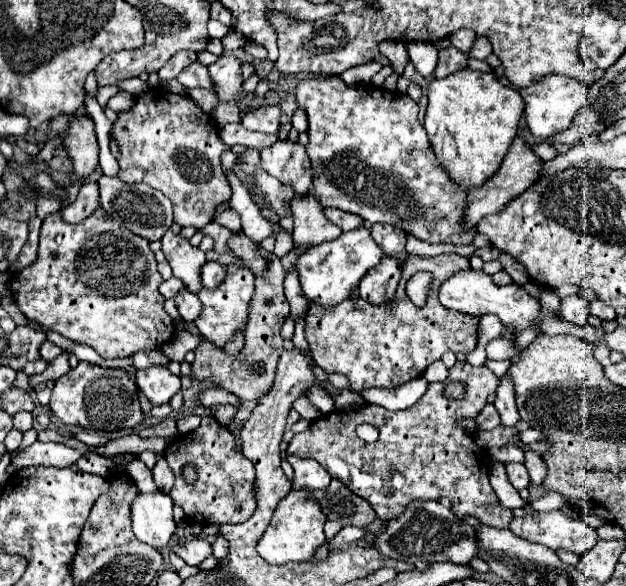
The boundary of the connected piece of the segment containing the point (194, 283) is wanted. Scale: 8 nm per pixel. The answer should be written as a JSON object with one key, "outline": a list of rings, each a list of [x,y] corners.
{"outline":[[[168,230],[162,236],[162,252],[164,252],[174,276],[184,282],[188,292],[198,294],[202,290],[200,268],[206,262],[206,254],[200,248],[190,246],[190,242],[186,238],[182,238],[180,234],[174,234],[172,230]]]}

